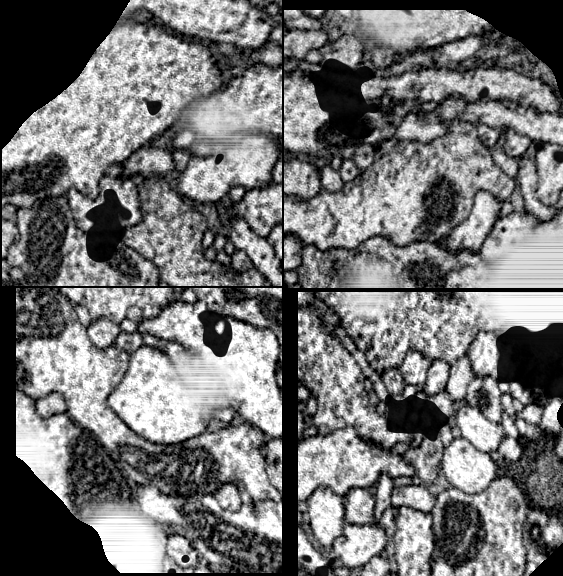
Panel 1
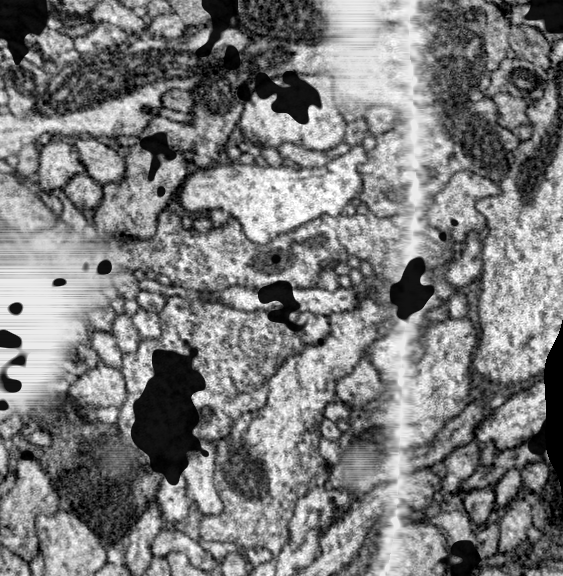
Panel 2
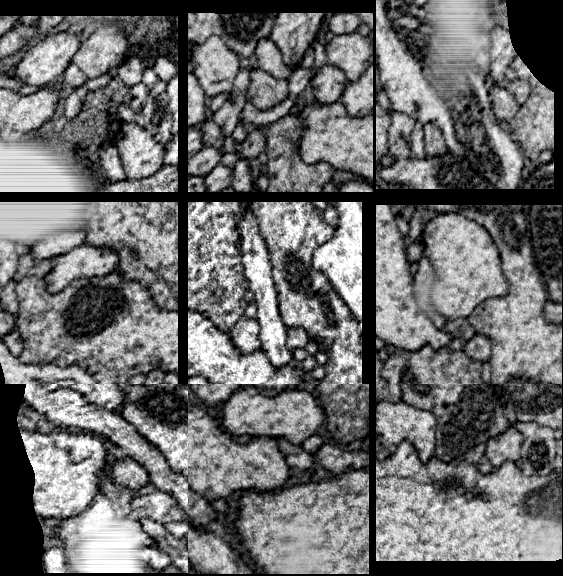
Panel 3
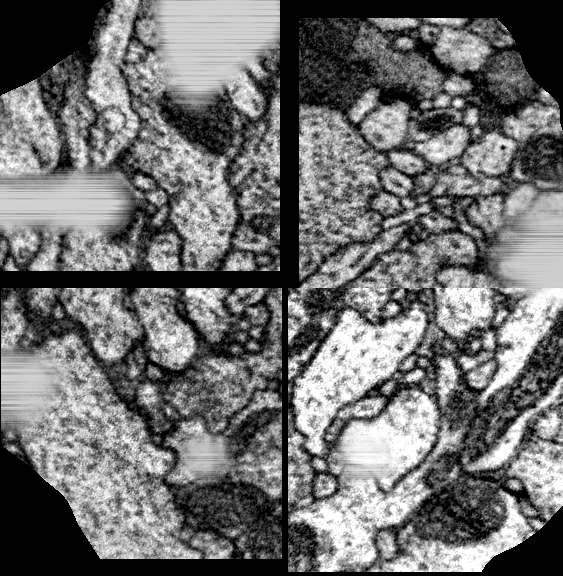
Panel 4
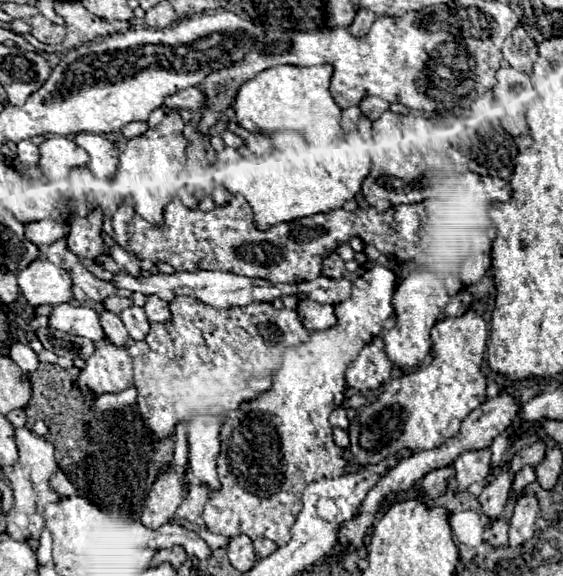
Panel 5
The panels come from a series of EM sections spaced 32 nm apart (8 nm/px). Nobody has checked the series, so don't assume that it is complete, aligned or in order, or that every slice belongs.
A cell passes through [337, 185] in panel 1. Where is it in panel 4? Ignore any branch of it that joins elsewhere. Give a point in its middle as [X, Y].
[158, 218]

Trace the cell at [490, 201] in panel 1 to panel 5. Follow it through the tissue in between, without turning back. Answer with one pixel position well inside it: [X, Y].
[205, 431]

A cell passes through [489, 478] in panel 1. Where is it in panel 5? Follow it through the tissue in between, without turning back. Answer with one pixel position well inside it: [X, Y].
[44, 283]

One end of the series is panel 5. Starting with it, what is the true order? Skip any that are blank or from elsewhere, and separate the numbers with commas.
5, 4, 3, 2, 1

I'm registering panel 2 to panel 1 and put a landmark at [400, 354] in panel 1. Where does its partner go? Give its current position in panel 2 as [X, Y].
[166, 326]

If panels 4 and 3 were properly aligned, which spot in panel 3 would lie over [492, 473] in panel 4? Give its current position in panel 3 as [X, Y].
[528, 173]

